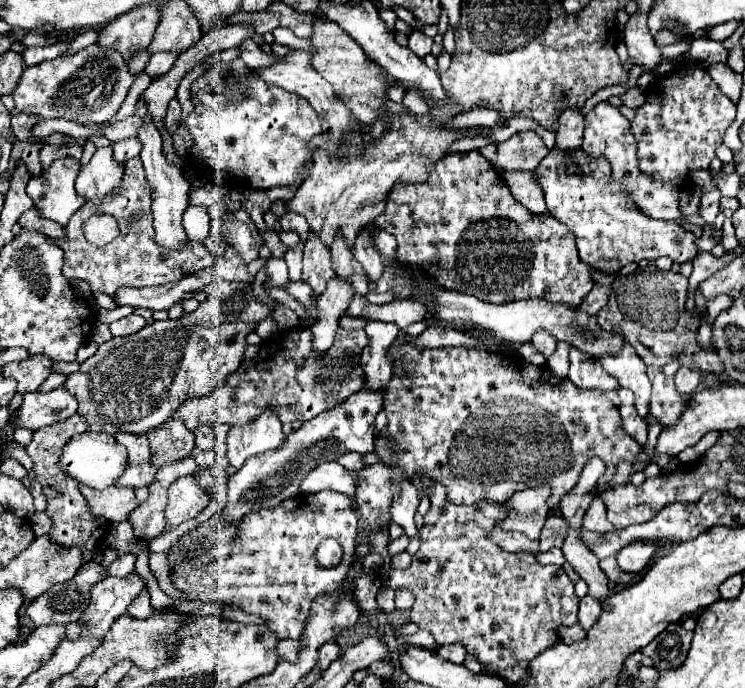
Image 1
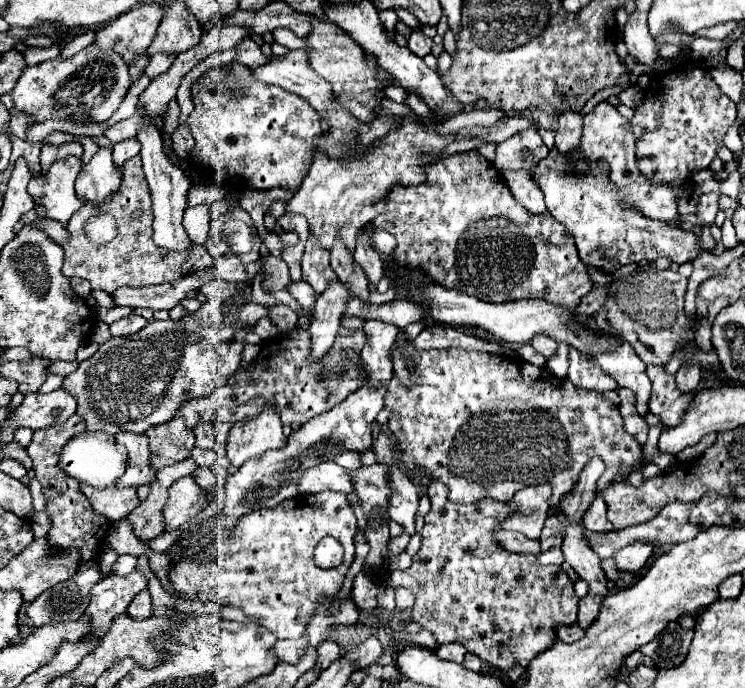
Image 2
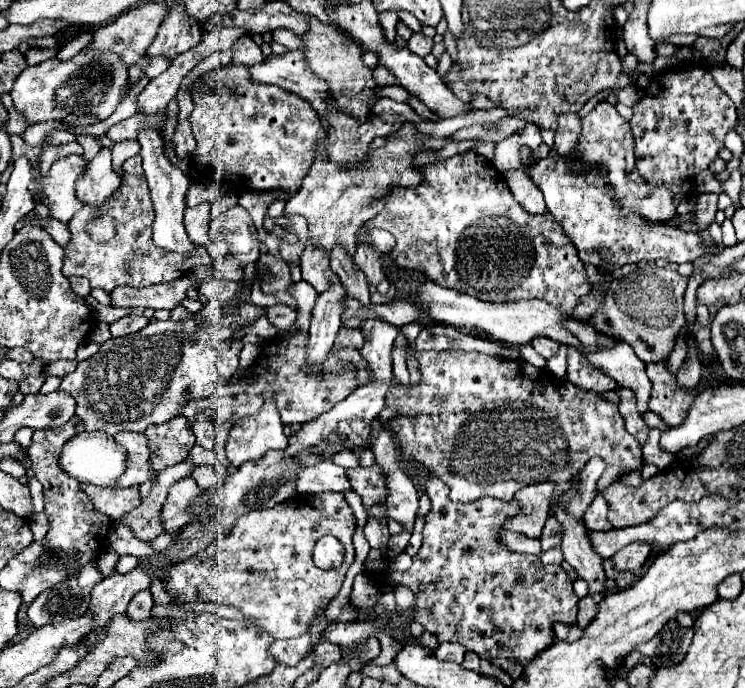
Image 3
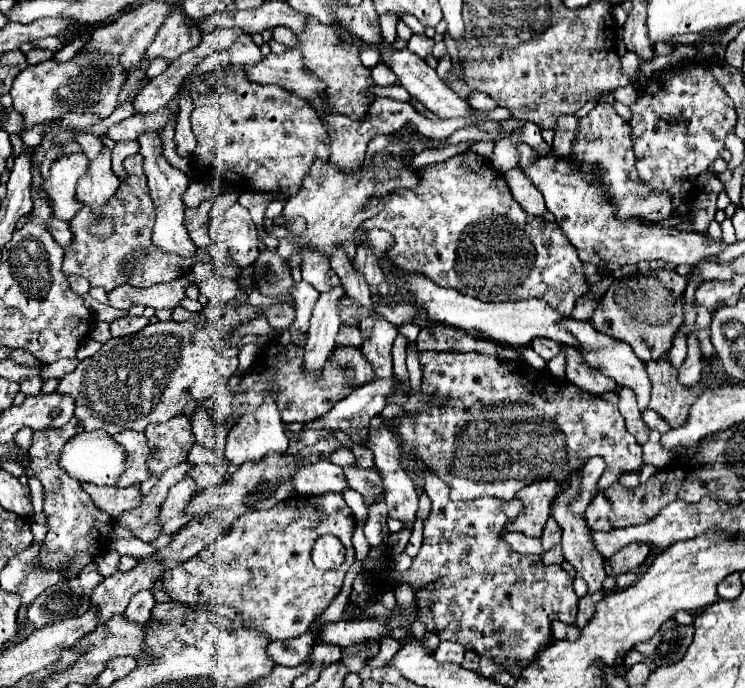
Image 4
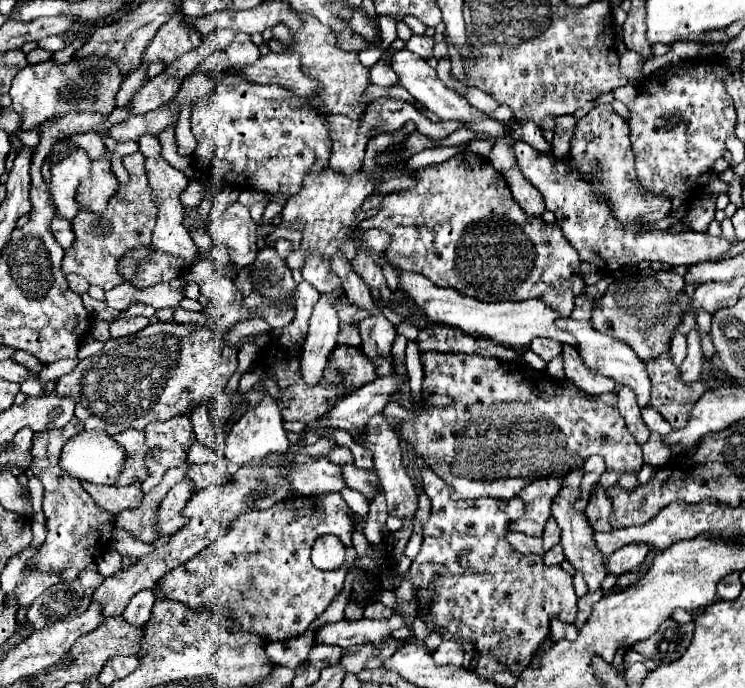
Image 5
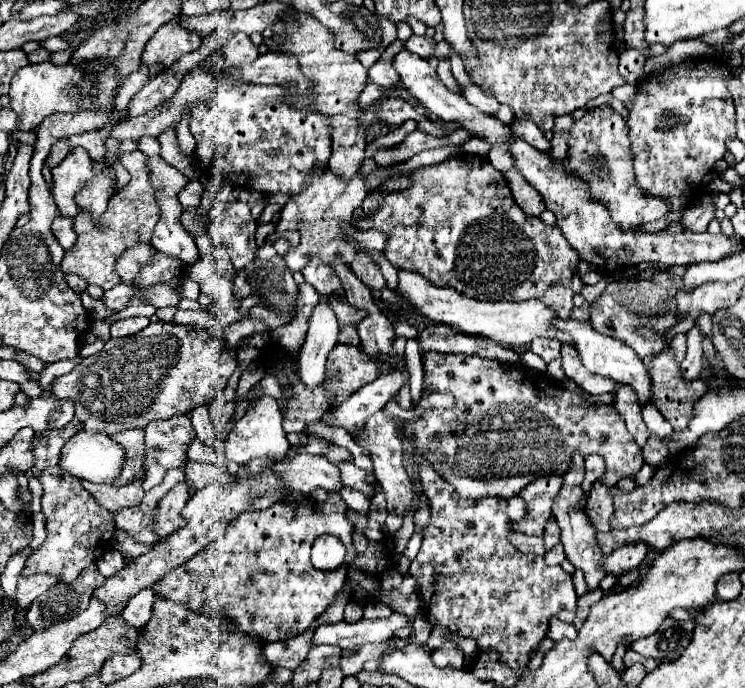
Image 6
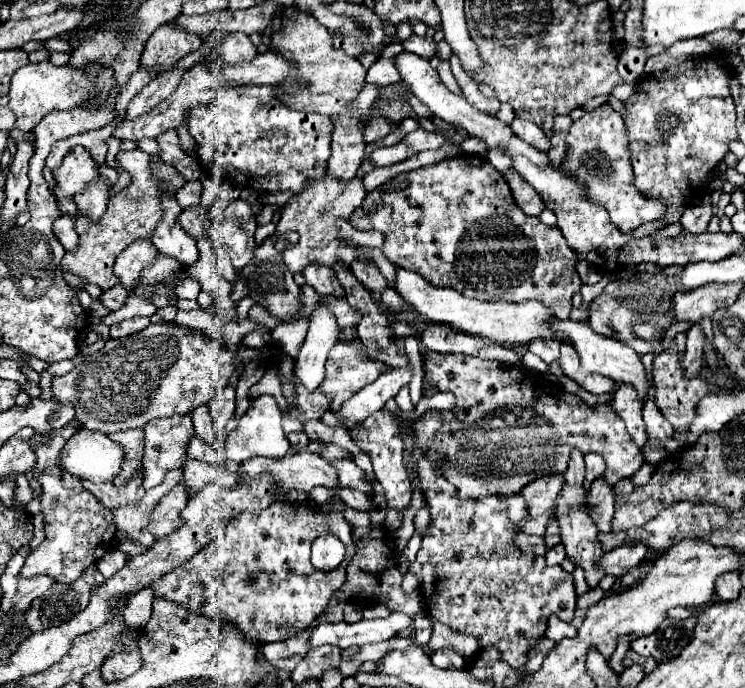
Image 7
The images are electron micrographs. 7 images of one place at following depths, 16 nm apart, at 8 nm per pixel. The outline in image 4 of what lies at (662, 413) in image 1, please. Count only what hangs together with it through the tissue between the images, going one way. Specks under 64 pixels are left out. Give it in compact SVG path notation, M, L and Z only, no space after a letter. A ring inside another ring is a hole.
M670 356L648 362L646 368L652 382L651 404L648 408L658 412L672 428L684 426L690 416L690 408L704 392L704 386L700 382L684 386L678 380L678 368L672 366Z

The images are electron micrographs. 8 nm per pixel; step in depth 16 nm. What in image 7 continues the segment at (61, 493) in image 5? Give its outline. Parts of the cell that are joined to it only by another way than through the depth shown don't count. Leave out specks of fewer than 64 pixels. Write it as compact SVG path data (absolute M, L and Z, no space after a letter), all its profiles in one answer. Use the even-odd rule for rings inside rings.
M74 418L64 428L54 430L50 442L36 448L36 468L32 470L34 478L42 486L40 504L42 504L42 516L44 516L44 542L34 548L24 568L20 570L20 578L32 578L46 574L54 578L56 582L74 582L84 574L90 566L96 566L96 562L112 550L112 544L116 544L116 524L112 520L112 512L104 508L88 490L84 490L80 478L64 472L58 466L58 452L66 444L66 440L76 434L82 428L82 424Z

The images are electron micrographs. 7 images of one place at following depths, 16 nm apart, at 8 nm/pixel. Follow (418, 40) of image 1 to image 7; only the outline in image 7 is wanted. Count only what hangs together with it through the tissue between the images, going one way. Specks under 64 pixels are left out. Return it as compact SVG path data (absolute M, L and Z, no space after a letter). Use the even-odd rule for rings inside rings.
M412 34L408 40L400 40L400 44L402 44L402 48L406 52L414 52L414 54L426 58L426 60L430 60L432 56L436 56L436 42L430 36L422 38L422 36Z

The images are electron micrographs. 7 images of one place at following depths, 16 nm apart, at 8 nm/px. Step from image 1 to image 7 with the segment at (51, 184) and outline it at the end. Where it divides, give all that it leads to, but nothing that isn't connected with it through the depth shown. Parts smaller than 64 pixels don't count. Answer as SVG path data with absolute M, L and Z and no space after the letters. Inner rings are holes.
M74 146L66 156L60 168L56 168L54 178L58 182L54 194L58 200L58 208L62 214L74 214L76 204L72 198L82 192L82 188L92 184L92 180L98 174L98 162L92 158L92 154L84 146Z

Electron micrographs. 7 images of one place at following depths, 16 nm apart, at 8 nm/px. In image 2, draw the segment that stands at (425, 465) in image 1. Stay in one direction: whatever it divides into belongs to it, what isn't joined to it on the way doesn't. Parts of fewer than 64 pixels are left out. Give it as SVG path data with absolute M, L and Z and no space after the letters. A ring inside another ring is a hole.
M412 344L404 346L406 358L416 358L418 362L418 382L416 384L402 384L400 380L394 378L394 382L388 386L388 396L384 398L386 406L390 410L394 410L394 414L388 418L388 430L396 436L398 440L398 460L406 464L408 470L412 468L424 468L428 470L428 474L432 478L442 480L448 486L448 498L452 502L462 502L462 504L470 504L482 498L496 498L502 502L508 502L514 492L518 492L520 488L532 486L532 484L544 484L550 482L554 486L554 494L550 500L550 506L556 506L560 496L566 494L568 490L572 490L572 480L578 480L580 470L584 468L584 464L592 458L592 456L600 456L606 462L606 470L597 482L597 490L599 492L605 490L608 484L612 484L612 480L616 478L618 470L622 466L628 468L638 468L640 466L640 456L642 456L642 446L624 430L624 422L622 416L618 412L618 406L614 402L610 402L604 394L600 392L584 392L582 388L578 390L574 384L560 384L560 378L552 378L552 372L548 372L546 368L536 368L532 364L528 364L522 358L506 358L506 356L494 356L494 354L484 354L484 352L466 352L460 348L450 348L450 350L424 350L418 352Z

